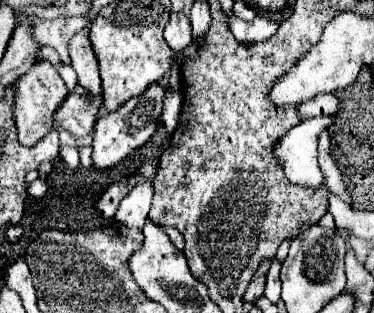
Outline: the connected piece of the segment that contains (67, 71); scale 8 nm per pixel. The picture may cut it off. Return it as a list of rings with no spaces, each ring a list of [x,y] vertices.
[[[60,63],[58,71],[60,71],[60,77],[64,79],[64,83],[66,83],[69,93],[72,93],[72,89],[76,87],[76,71],[74,71],[72,65],[68,65],[68,63]]]

